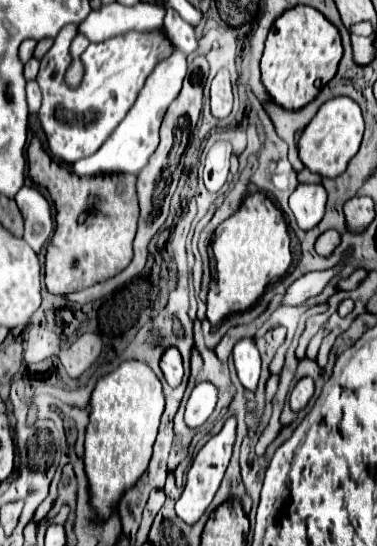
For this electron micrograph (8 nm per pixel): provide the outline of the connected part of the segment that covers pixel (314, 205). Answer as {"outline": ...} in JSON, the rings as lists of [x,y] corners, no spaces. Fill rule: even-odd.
{"outline":[[[298,185],[290,197],[290,209],[300,229],[314,229],[322,221],[326,197],[328,195],[322,185]]]}

